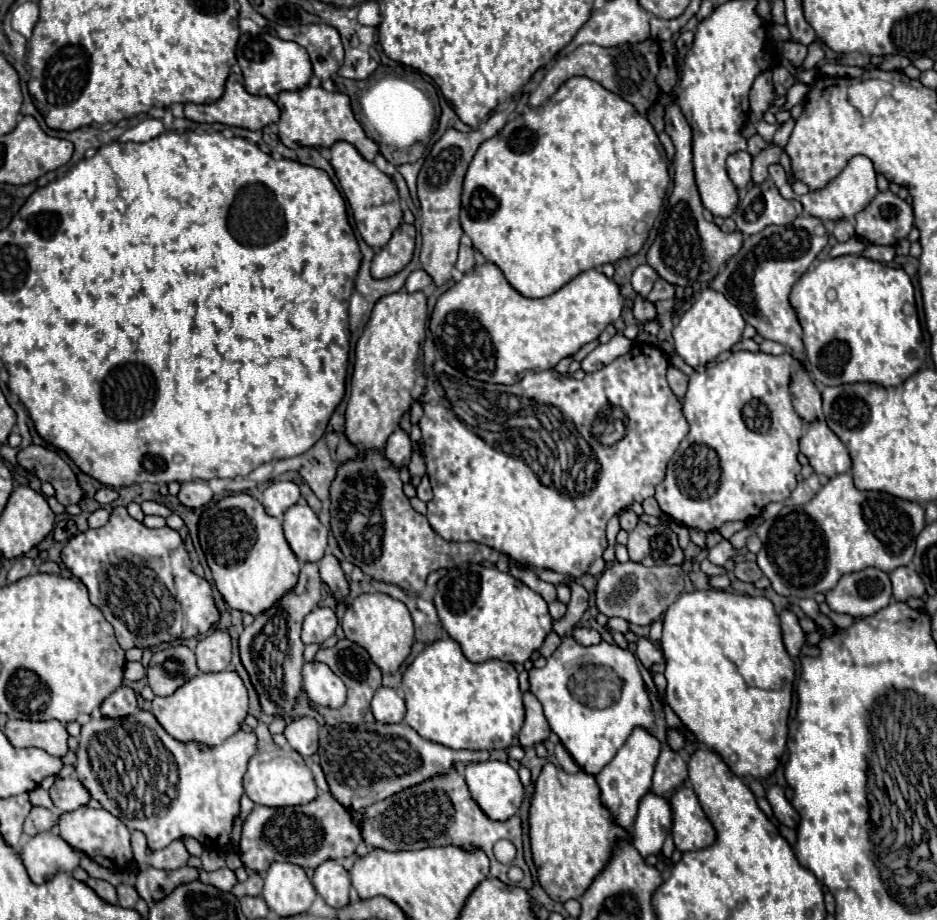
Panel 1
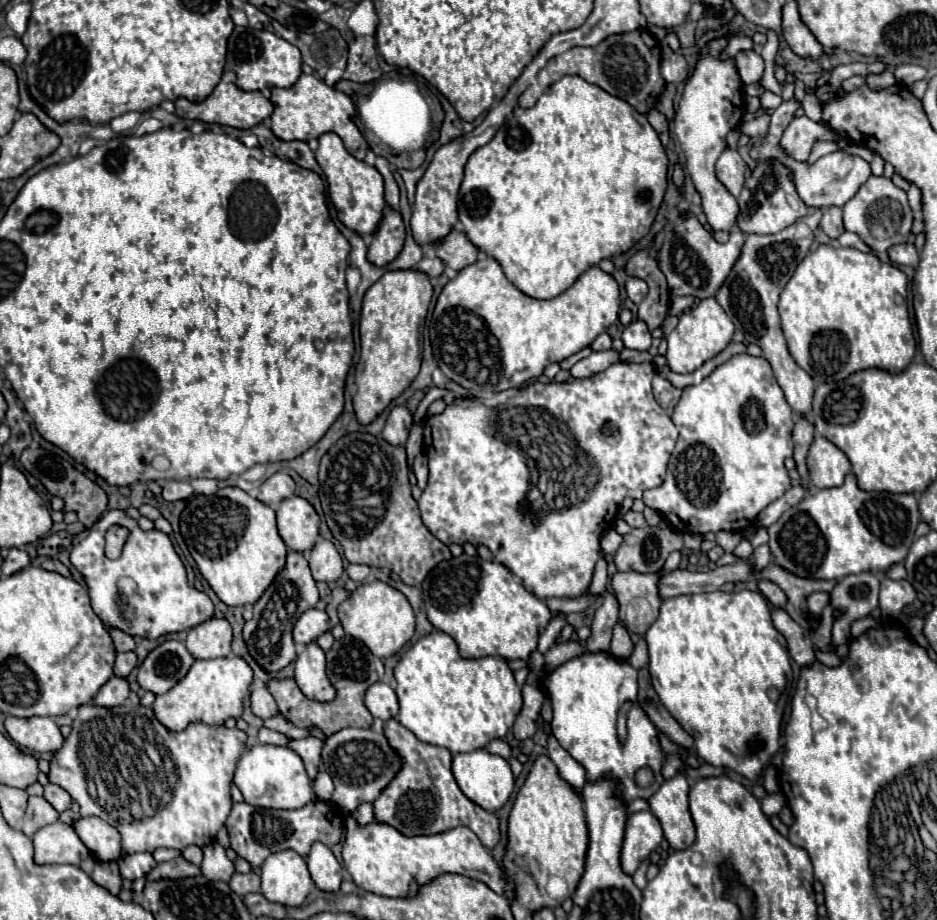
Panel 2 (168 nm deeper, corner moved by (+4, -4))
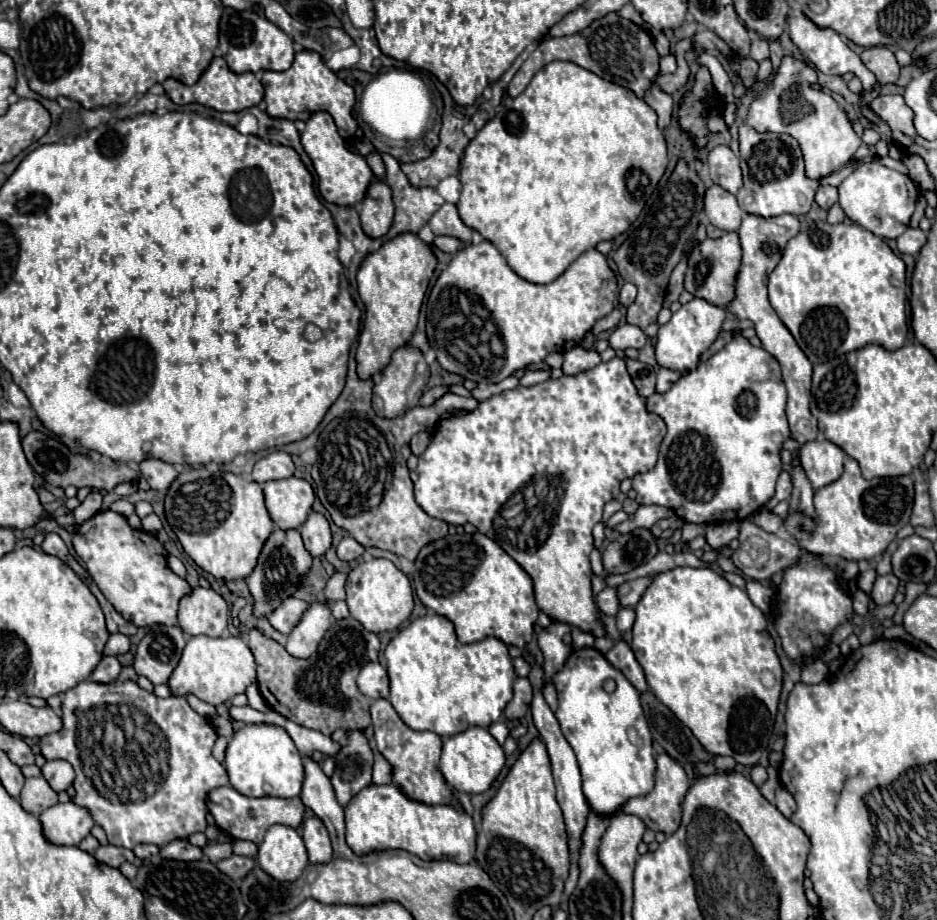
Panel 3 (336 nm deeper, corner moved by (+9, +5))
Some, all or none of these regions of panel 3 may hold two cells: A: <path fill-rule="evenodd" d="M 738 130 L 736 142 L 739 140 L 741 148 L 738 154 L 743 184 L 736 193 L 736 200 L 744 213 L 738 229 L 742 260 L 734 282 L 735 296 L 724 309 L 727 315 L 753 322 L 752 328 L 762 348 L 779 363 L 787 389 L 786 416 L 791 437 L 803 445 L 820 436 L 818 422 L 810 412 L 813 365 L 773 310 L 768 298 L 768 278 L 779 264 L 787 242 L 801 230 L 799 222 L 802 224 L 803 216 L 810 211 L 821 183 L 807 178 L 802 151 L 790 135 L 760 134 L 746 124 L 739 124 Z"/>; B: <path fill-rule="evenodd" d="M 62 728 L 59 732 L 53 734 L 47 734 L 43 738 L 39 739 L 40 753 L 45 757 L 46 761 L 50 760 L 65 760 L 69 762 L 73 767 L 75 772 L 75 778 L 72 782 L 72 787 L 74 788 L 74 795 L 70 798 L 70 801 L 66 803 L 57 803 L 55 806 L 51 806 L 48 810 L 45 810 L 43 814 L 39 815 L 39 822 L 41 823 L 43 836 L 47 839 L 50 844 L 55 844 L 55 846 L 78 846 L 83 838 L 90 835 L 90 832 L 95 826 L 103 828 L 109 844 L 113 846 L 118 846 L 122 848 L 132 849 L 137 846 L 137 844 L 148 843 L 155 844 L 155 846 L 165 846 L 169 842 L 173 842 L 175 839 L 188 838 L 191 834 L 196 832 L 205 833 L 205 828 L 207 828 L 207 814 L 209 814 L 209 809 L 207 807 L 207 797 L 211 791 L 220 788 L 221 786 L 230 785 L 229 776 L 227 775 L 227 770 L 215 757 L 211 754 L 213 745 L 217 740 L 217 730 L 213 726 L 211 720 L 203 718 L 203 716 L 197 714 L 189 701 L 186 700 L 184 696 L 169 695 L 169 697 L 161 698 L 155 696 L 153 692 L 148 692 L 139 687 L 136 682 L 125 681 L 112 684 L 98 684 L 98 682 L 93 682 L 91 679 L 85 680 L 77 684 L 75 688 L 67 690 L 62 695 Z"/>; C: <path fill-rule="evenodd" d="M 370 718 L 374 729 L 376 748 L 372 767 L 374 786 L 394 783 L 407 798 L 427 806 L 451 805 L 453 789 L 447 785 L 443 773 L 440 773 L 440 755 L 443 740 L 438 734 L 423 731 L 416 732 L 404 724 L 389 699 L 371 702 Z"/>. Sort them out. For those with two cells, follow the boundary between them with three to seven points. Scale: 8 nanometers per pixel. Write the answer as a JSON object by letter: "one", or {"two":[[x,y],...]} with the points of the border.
{"A":{"two":[[744,215],[750,213],[770,217],[781,213],[793,213],[801,218]]},"B":{"two":[[69,801],[83,806],[95,822]]},"C":{"two":[[377,748],[392,767],[390,778],[392,782]]}}

